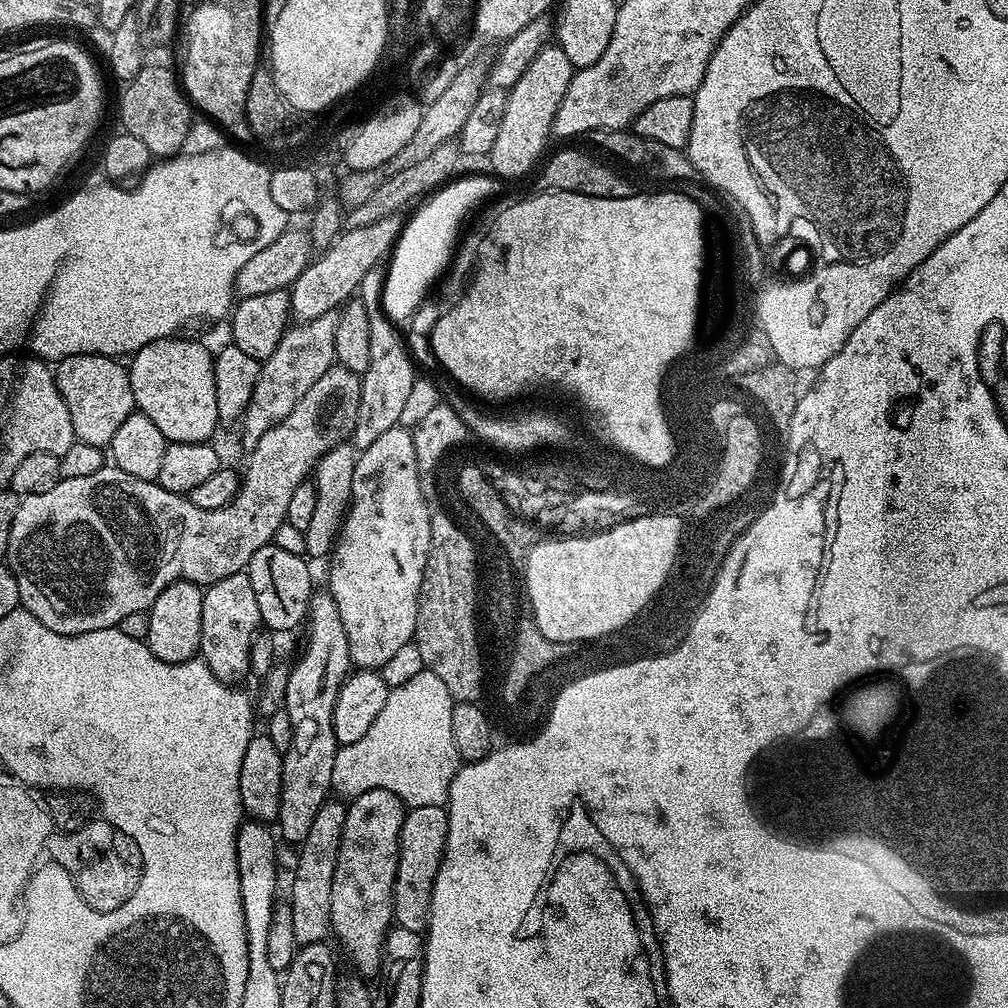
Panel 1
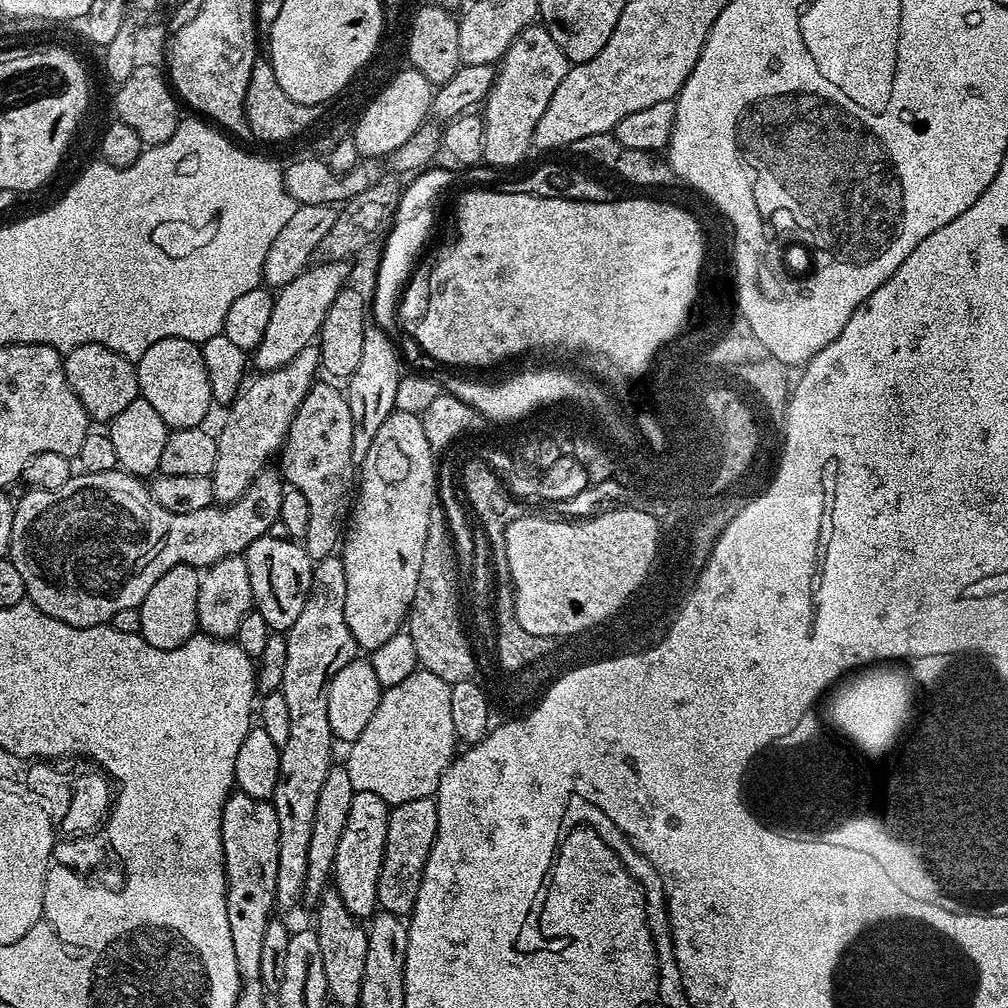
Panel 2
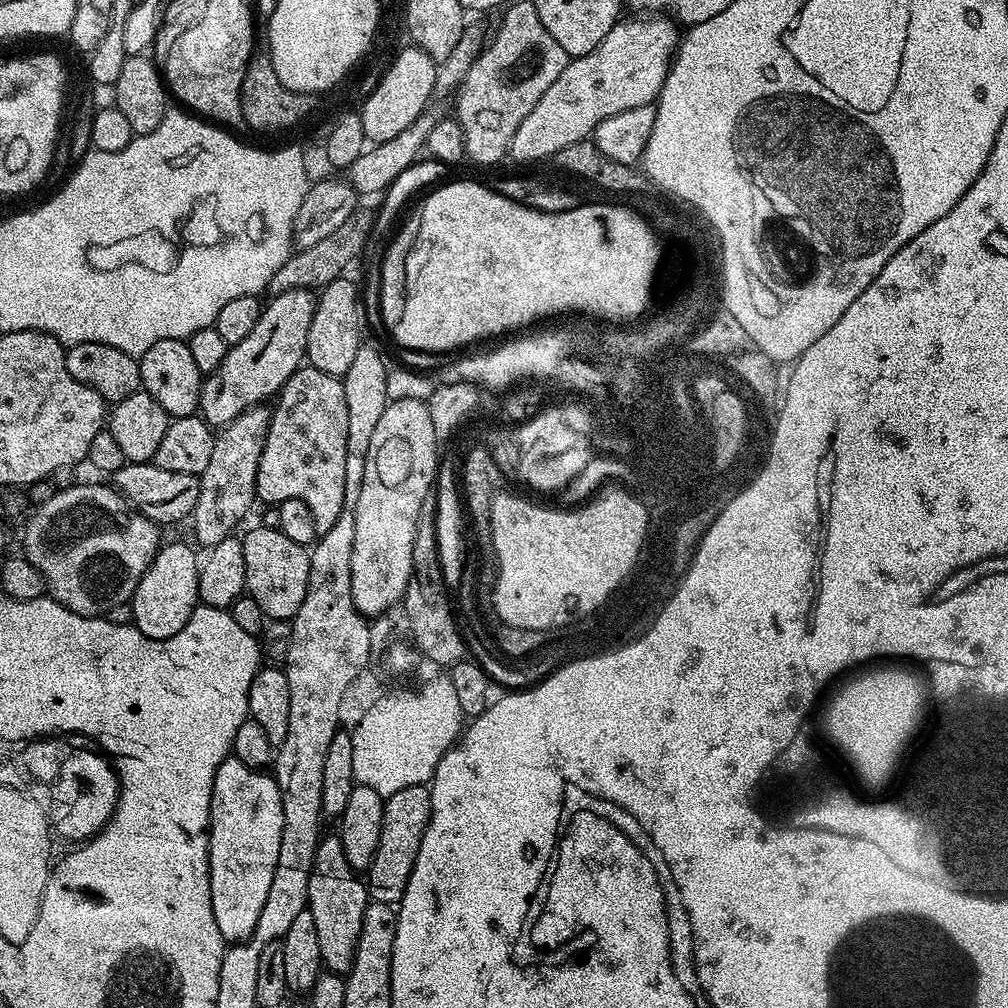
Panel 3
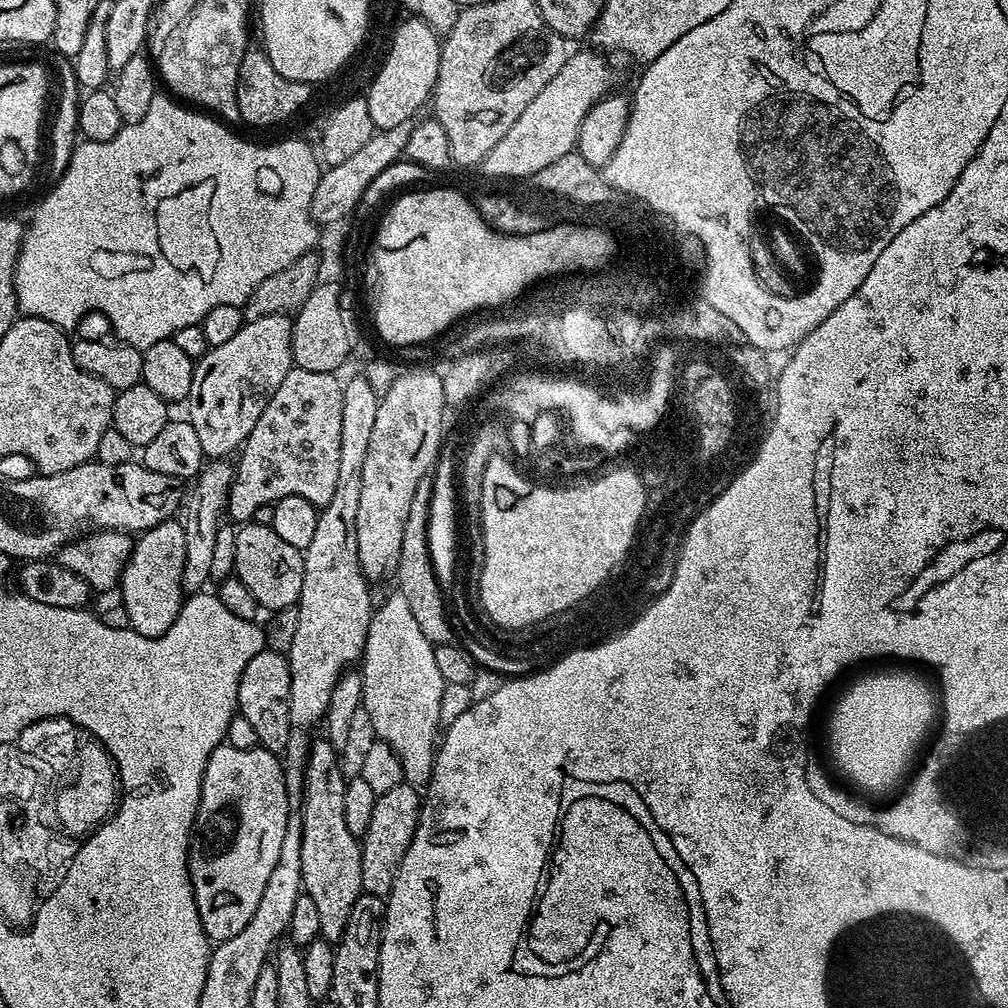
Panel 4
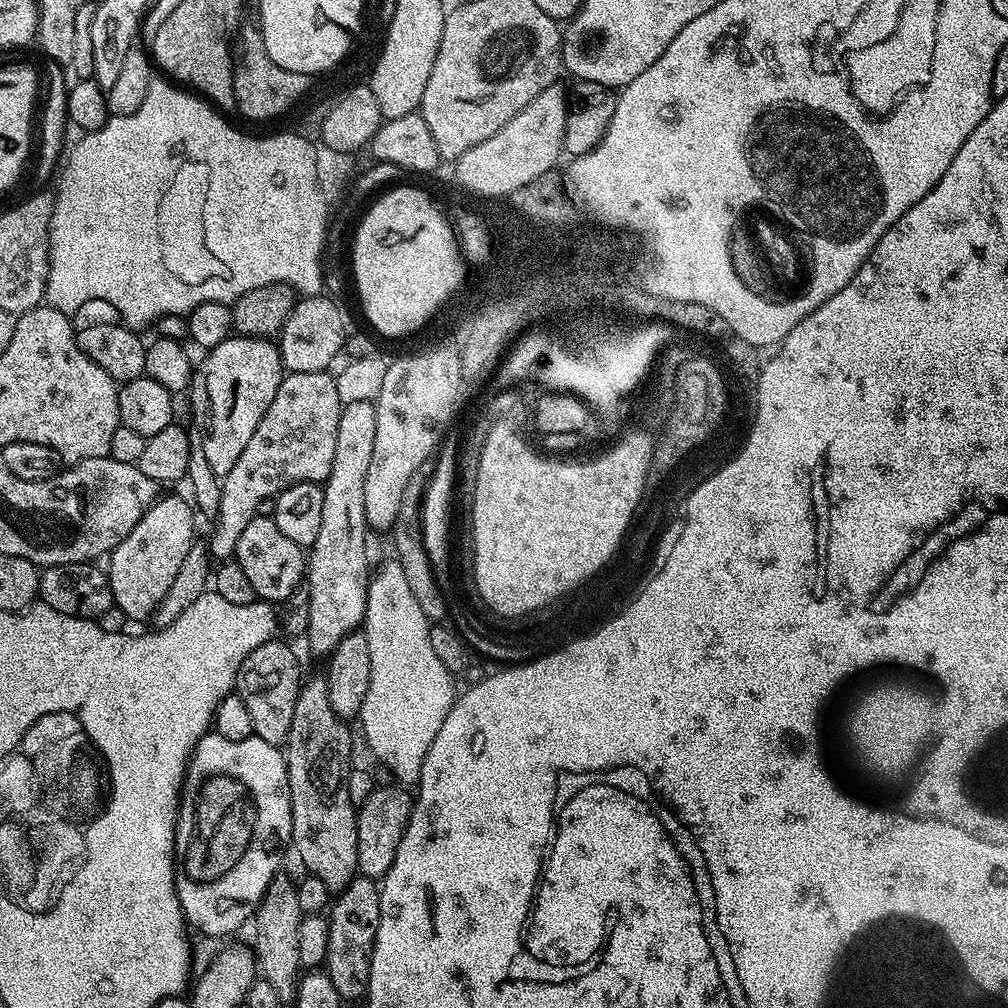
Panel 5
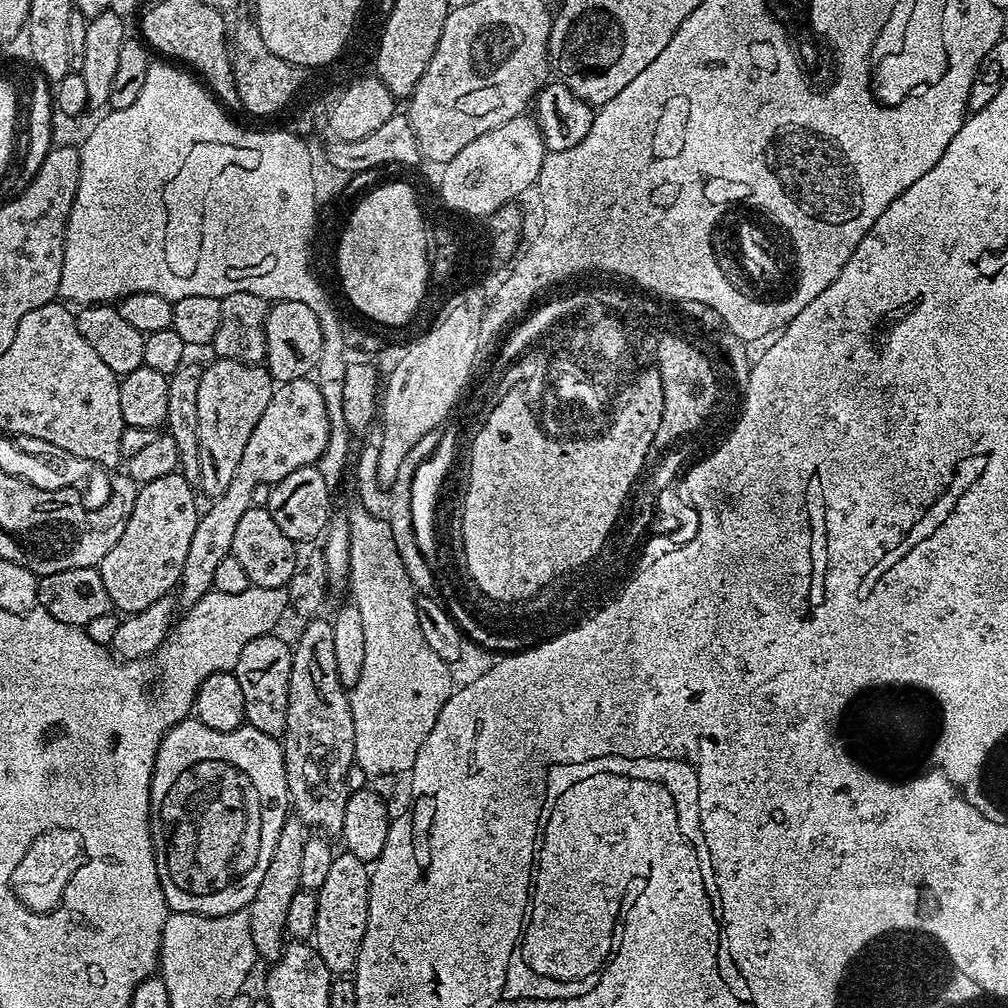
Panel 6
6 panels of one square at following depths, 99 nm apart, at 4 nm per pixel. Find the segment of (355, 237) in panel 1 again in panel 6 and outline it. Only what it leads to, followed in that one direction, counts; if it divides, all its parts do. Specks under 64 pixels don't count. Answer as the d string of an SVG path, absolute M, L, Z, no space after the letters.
M216 358L212 365L205 367L198 382L198 450L200 451L201 478L199 491L205 492L208 498L221 496L230 486L230 478L234 478L234 470L238 470L238 462L242 462L242 450L246 450L246 442L250 442L250 434L254 434L254 426L258 426L258 418L262 418L262 410L272 397L274 381L267 367L260 364L244 364L240 360Z

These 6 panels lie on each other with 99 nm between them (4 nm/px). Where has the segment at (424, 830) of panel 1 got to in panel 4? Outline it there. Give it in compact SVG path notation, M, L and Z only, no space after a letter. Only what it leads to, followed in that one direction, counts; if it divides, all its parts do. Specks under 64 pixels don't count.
M403 782L395 784L390 790L377 795L374 802L374 814L370 817L370 826L366 826L360 845L360 853L362 854L362 886L367 895L387 897L388 893L391 892L398 866L402 862L402 858L406 854L406 850L416 833L416 827L420 821L421 803L421 793L413 788L411 784Z

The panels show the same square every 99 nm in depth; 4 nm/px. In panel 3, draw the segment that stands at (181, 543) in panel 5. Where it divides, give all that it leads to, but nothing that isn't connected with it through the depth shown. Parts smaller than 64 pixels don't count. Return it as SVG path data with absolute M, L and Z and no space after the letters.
M191 543L167 544L157 548L156 557L152 559L146 574L138 582L130 601L131 623L151 640L165 640L178 634L182 626L190 622L192 612L197 608L200 599L198 578L201 561L198 556L196 560L197 549Z

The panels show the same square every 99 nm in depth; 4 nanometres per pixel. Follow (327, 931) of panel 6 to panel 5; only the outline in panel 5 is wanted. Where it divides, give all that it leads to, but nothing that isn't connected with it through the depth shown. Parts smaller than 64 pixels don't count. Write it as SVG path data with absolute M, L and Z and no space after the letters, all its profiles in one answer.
M359 874L353 876L348 885L335 893L326 915L328 941L323 967L330 982L334 982L334 990L338 990L341 1001L356 1000L359 996L361 999L368 990L370 958L380 921L380 894L377 881Z

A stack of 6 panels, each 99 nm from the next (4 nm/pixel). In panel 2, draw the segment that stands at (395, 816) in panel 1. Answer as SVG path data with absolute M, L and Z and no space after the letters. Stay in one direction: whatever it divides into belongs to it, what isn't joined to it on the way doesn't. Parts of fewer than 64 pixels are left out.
M357 792L350 802L350 815L346 817L346 830L338 841L338 854L334 858L334 890L346 902L346 910L357 918L368 918L378 908L378 878L382 874L382 858L386 846L389 804L378 794Z

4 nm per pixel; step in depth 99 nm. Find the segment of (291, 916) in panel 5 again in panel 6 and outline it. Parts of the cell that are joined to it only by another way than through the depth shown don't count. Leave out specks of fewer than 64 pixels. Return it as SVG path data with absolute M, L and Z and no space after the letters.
M295 814L285 818L278 842L274 842L274 854L270 854L270 863L266 865L266 874L262 874L258 891L246 909L250 918L250 938L254 938L256 954L261 961L275 962L286 947L286 914L294 894L301 891L302 849L309 835L307 825L301 823Z

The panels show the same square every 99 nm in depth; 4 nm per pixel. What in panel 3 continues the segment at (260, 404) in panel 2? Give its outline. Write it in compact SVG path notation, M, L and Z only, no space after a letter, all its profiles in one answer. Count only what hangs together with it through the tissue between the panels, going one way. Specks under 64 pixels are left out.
M267 407L248 408L215 433L214 454L210 454L210 462L199 476L198 502L190 517L192 532L197 540L195 543L201 549L213 548L218 542L222 542L222 538L233 535L240 519L247 514L248 507L256 496L256 474L262 470L260 458L268 433L269 415Z

